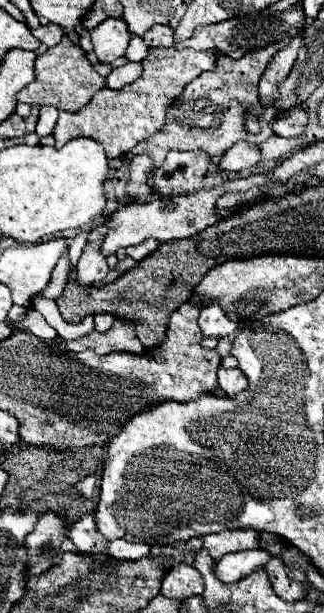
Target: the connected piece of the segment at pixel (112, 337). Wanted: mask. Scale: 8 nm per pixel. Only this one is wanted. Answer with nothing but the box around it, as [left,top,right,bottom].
[67,318,143,356]

